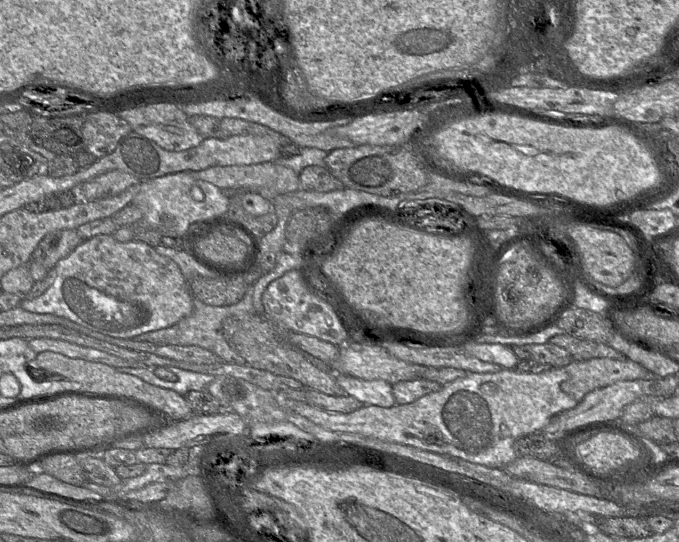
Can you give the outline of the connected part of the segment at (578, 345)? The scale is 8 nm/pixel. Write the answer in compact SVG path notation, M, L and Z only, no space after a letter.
M567 333L553 336L548 343L566 349L572 355L573 360L590 360L593 358L628 359L626 355L606 343L579 339Z

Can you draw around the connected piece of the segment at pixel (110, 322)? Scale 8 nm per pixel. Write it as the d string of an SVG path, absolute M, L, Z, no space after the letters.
M110 234L97 235L83 240L68 256L59 260L54 269L56 277L52 285L34 299L22 299L21 308L32 313L65 317L89 330L121 339L170 327L193 310L193 295L179 266L142 241L119 242Z

